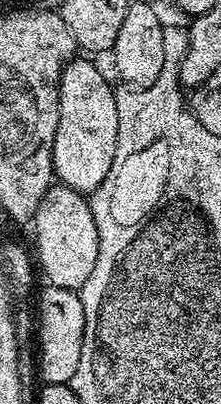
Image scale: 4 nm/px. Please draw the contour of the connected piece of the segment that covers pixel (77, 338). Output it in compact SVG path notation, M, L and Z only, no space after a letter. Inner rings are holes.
M49 284L43 285L42 295L38 298L36 309L36 349L37 373L46 384L69 384L72 376L76 376L76 364L80 364L80 348L86 333L84 332L84 304L81 293L68 288L56 288Z

